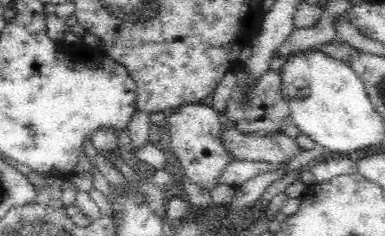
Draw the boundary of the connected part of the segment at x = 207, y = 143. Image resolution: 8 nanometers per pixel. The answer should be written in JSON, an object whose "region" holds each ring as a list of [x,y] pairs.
{"region":[[[201,103],[181,104],[175,108],[171,116],[165,118],[170,138],[170,150],[177,158],[177,162],[184,169],[184,174],[197,186],[213,190],[219,184],[219,178],[227,164],[231,164],[235,157],[229,157],[229,151],[223,145],[223,128],[220,113],[212,106]]]}

